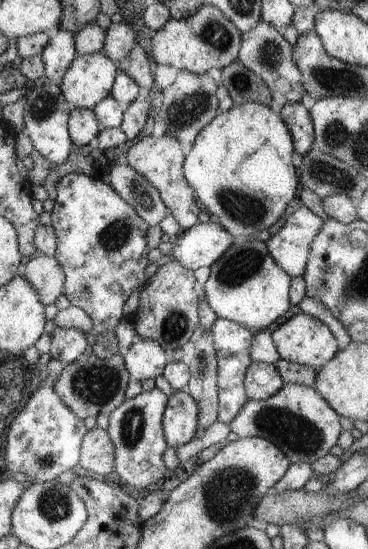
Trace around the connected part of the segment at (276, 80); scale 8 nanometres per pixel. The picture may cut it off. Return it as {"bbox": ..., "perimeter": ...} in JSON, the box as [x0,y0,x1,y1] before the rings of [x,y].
{"bbox":[238,20,308,113],"perimeter":[[[262,20],[254,28],[241,35],[238,60],[268,85],[273,100],[269,107],[277,113],[285,104],[300,103],[302,97],[308,94],[303,87],[303,76],[293,60],[293,50],[294,46],[284,39],[279,30]]]}

